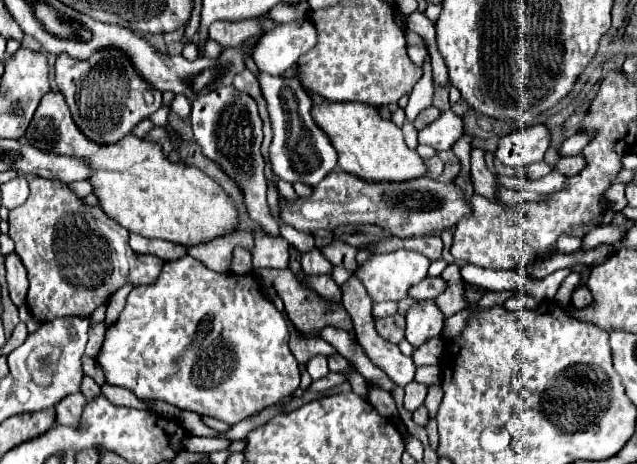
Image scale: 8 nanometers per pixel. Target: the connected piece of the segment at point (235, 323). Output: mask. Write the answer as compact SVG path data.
M185 255L185 257L175 259L175 261L165 261L163 271L161 271L159 279L153 285L135 287L127 295L125 309L121 311L117 323L107 329L105 343L103 343L103 347L101 347L99 355L97 355L97 363L101 365L107 383L131 389L141 401L165 401L169 405L179 407L181 411L193 411L197 415L207 415L207 417L213 417L213 419L221 419L221 421L225 421L229 425L235 425L235 423L247 419L249 415L259 413L259 411L275 405L279 399L283 399L285 395L293 393L299 387L299 363L297 363L297 359L293 357L293 353L289 349L287 321L275 309L275 305L261 295L261 289L259 289L259 283L255 281L255 277L251 273L249 275L233 275L233 273L209 271L201 261L193 259L191 255Z

